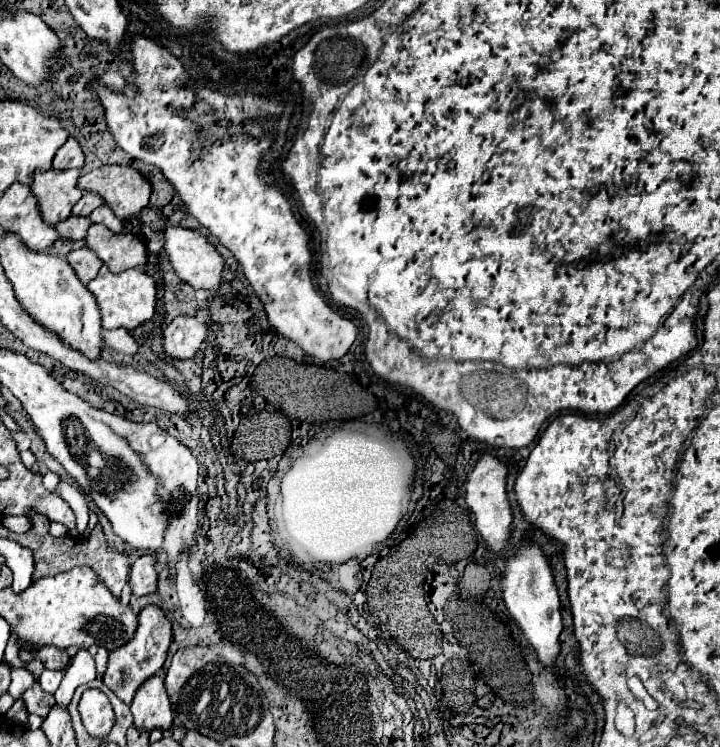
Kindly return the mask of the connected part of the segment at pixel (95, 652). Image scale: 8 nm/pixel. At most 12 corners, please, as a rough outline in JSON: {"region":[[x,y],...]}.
{"region":[[101,645],[87,649],[97,663],[97,673],[103,675],[109,651]]}

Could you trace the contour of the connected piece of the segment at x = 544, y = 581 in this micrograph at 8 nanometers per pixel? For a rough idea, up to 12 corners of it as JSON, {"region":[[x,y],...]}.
{"region":[[537,545],[509,557],[507,611],[553,667],[563,623],[551,567]]}

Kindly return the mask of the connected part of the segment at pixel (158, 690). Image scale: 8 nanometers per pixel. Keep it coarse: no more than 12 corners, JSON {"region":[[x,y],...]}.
{"region":[[161,675],[131,703],[137,729],[169,731],[173,711]]}

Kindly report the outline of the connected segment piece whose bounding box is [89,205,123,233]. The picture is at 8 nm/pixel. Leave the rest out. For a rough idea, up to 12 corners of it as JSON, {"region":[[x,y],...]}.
{"region":[[107,205],[89,215],[93,223],[101,223],[113,233],[121,233],[121,221]]}

